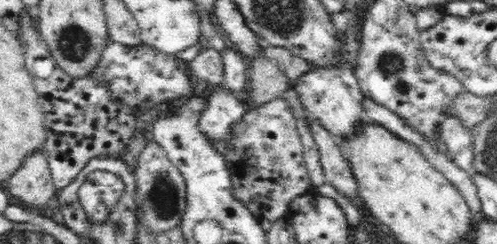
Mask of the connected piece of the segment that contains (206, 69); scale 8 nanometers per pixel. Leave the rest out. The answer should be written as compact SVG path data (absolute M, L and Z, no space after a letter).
M203 49L189 62L189 70L195 80L201 80L206 86L224 84L225 64L221 52L216 49Z

